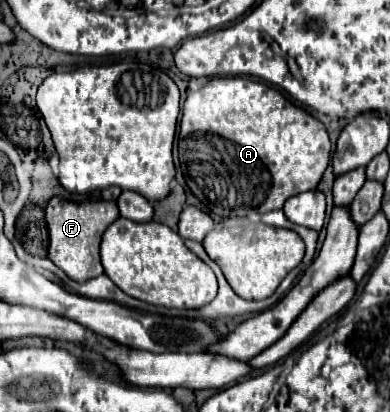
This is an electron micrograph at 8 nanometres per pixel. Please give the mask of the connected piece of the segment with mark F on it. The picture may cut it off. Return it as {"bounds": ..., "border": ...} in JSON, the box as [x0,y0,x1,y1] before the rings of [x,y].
{"bounds":[45,198,119,282],"border":[[[51,198],[45,208],[45,220],[49,228],[49,260],[59,266],[71,280],[87,282],[103,274],[99,244],[105,228],[119,218],[119,208],[115,202],[71,202],[65,198]]]}

